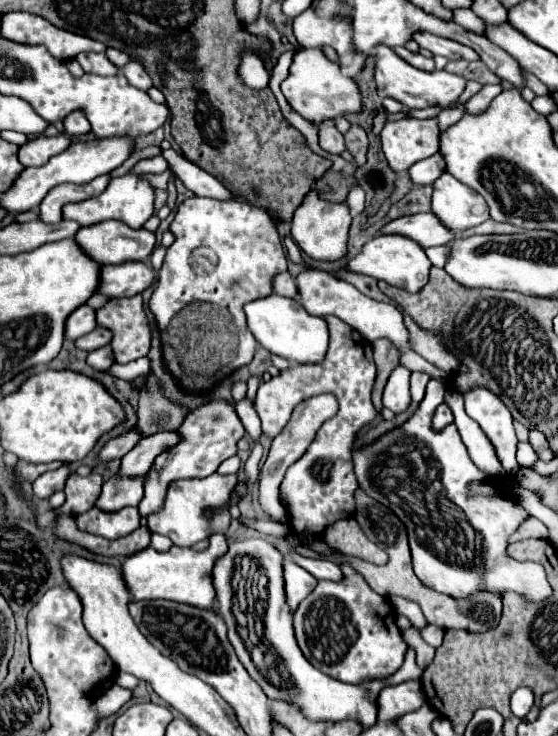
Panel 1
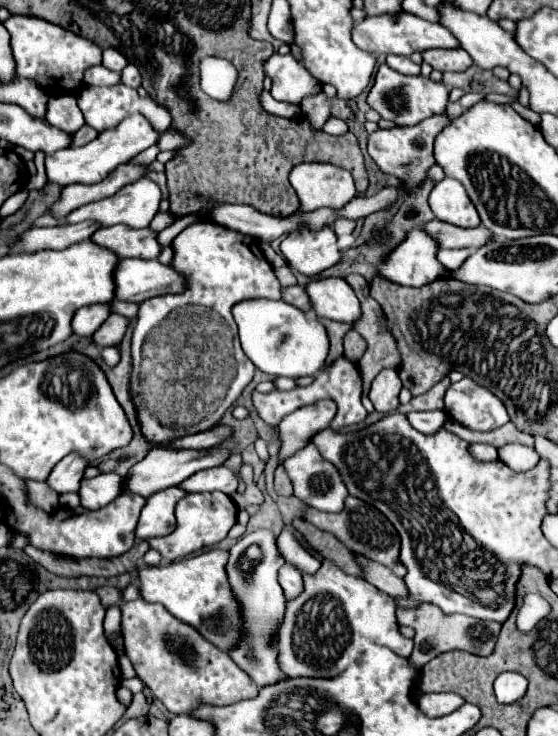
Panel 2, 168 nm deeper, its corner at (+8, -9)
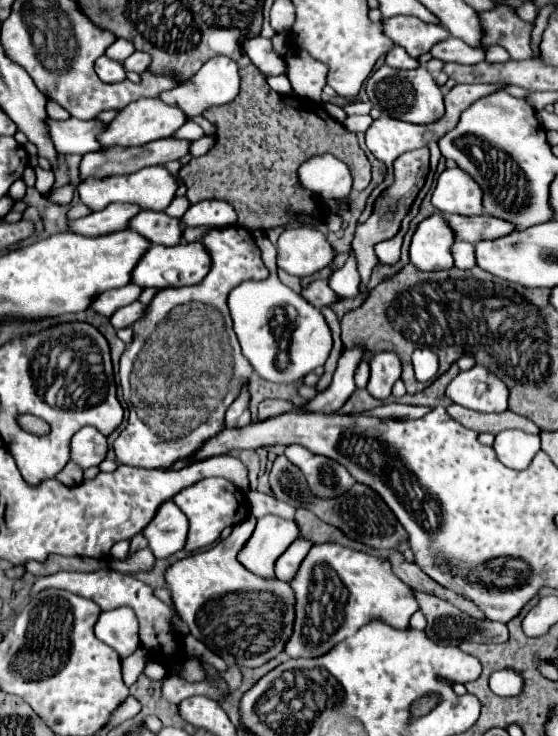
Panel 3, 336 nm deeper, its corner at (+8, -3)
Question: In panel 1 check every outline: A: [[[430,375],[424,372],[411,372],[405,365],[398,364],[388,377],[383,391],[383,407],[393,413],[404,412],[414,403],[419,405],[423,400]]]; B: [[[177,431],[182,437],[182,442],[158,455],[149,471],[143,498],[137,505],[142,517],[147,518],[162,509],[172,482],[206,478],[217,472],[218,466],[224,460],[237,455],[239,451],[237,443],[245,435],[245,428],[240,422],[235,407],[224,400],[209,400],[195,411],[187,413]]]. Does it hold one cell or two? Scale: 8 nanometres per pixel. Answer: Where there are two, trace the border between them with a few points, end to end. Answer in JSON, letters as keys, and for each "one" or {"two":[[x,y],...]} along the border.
{"A":{"two":[[411,372],[409,376],[411,401]]},"B":"one"}

